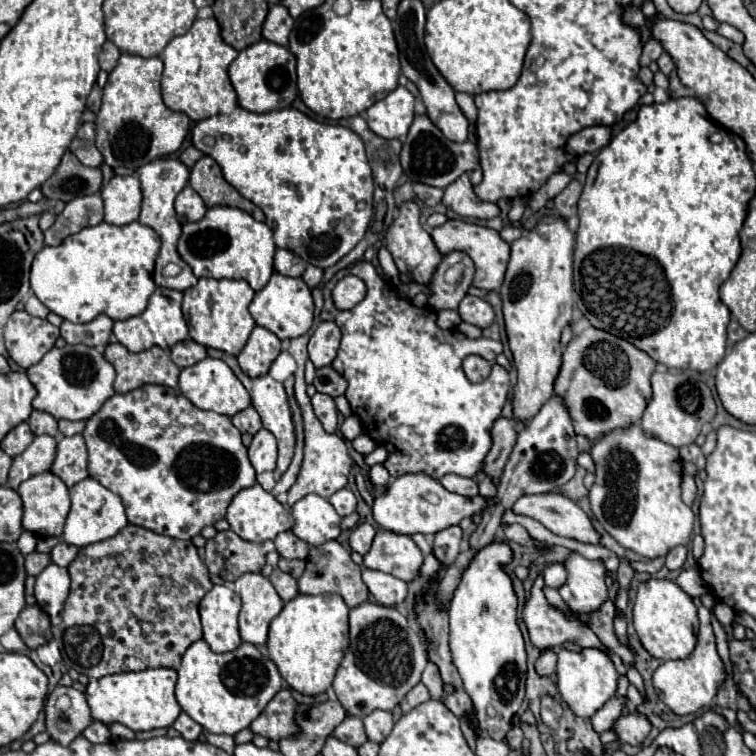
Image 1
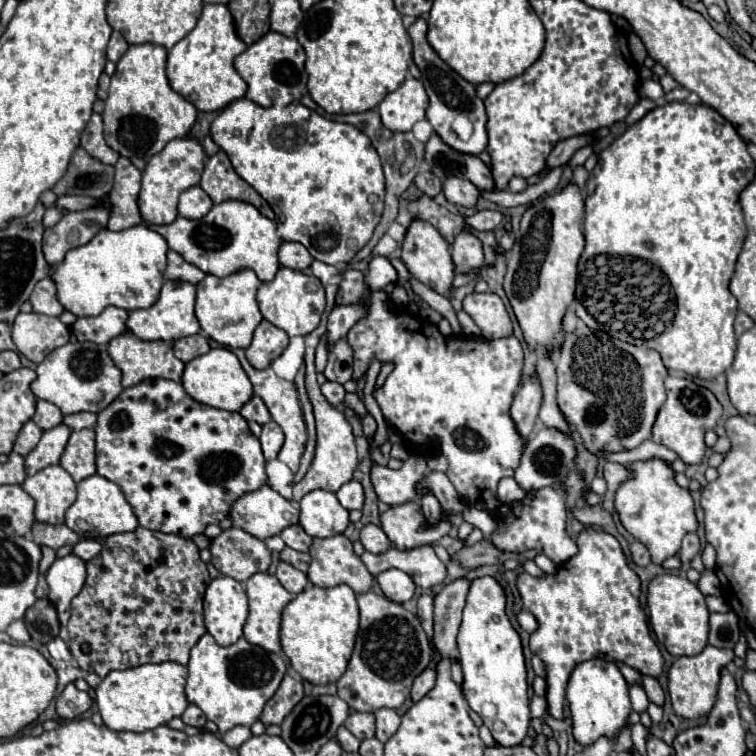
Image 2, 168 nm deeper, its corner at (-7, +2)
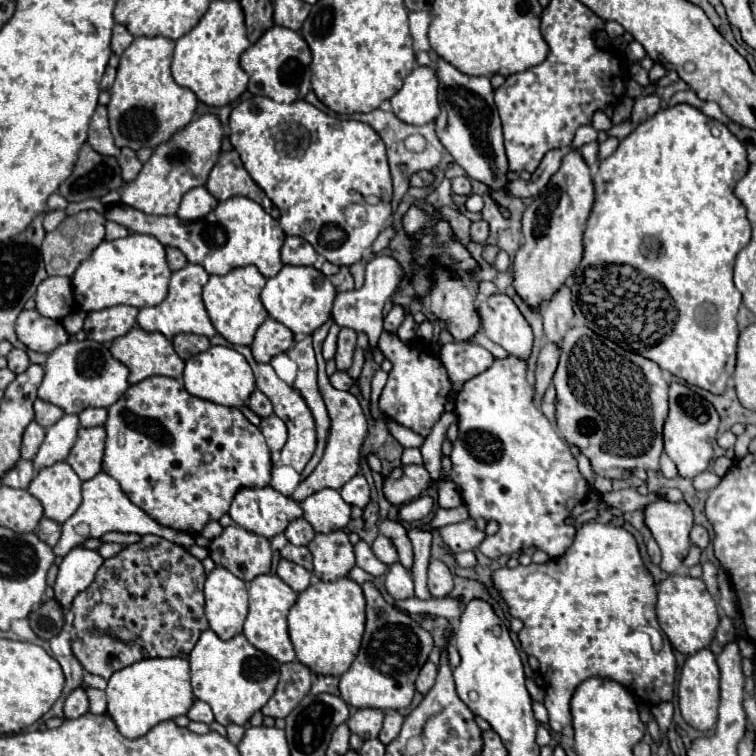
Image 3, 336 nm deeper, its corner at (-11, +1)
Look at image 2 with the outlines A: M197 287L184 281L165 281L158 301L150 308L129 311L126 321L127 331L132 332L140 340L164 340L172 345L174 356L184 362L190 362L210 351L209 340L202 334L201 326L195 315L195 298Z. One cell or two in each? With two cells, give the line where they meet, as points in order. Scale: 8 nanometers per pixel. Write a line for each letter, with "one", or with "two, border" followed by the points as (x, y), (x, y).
A: two, border (201, 333), (185, 335), (171, 343)

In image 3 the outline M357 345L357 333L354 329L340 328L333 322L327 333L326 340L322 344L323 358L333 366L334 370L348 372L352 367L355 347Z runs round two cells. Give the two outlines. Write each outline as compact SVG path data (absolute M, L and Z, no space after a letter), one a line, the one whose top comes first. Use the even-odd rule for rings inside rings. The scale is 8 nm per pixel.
M333 322L327 333L326 340L323 341L323 344L322 344L321 355L323 355L323 358L329 364L332 363L333 357L335 356L335 353L337 350L337 339L338 339L338 334L340 329L341 328L338 327L336 322Z
M341 328L337 339L337 350L333 357L334 370L348 372L352 367L355 347L357 345L357 333L354 329Z

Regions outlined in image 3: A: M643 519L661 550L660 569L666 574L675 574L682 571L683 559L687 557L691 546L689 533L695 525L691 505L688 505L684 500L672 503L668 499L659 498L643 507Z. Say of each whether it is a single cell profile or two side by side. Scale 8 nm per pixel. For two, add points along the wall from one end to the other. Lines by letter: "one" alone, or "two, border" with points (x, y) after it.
A: one

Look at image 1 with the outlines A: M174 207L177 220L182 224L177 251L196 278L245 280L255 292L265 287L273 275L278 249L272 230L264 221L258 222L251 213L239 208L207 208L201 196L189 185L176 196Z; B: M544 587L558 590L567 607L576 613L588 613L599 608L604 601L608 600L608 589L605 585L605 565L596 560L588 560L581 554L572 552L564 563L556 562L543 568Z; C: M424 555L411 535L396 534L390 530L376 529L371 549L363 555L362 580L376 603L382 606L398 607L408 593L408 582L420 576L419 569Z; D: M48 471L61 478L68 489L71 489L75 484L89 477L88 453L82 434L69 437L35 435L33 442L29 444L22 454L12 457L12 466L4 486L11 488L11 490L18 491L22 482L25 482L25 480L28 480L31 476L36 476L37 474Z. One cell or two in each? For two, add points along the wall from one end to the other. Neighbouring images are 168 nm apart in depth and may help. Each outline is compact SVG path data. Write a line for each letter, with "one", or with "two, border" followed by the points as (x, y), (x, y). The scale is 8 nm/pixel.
A: two, border (208, 208), (199, 219), (187, 221), (182, 225)
B: two, border (564, 563), (565, 580), (558, 589)
C: two, border (362, 567), (390, 573), (406, 583)
D: two, border (59, 437), (55, 454), (50, 470)

